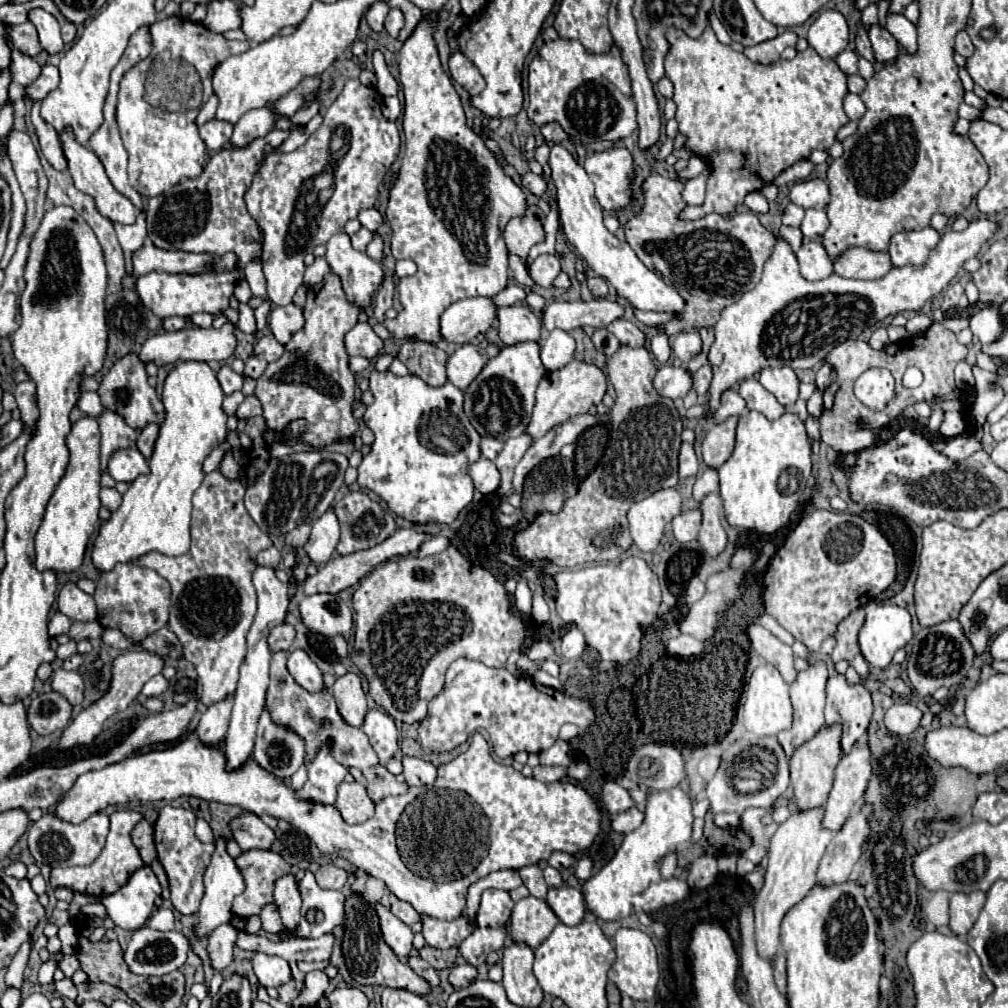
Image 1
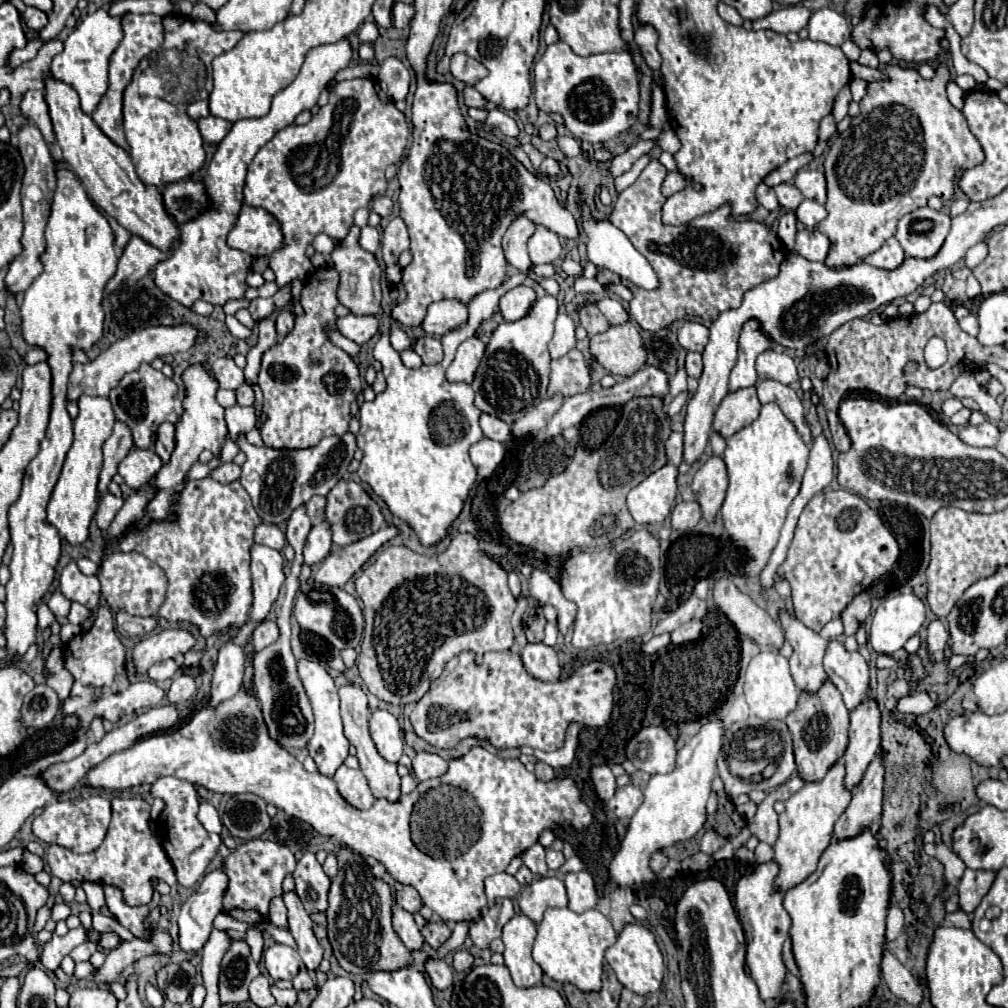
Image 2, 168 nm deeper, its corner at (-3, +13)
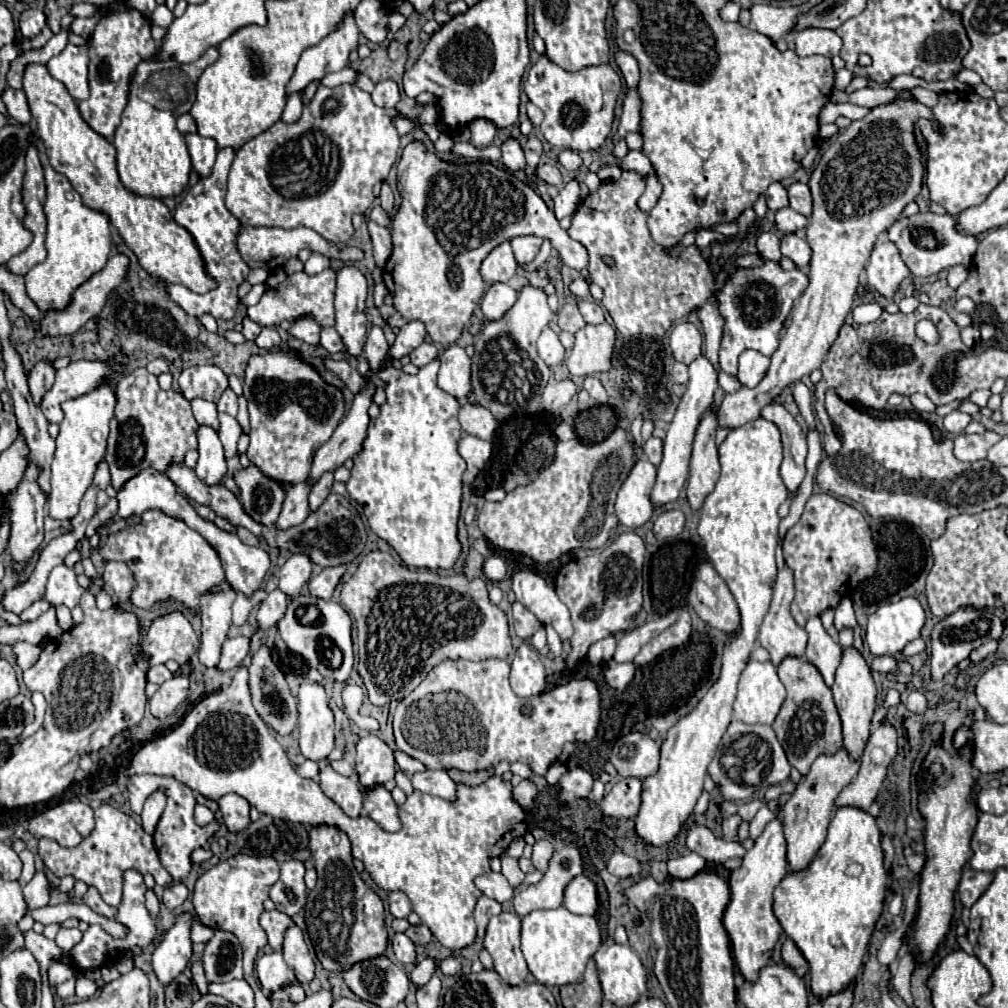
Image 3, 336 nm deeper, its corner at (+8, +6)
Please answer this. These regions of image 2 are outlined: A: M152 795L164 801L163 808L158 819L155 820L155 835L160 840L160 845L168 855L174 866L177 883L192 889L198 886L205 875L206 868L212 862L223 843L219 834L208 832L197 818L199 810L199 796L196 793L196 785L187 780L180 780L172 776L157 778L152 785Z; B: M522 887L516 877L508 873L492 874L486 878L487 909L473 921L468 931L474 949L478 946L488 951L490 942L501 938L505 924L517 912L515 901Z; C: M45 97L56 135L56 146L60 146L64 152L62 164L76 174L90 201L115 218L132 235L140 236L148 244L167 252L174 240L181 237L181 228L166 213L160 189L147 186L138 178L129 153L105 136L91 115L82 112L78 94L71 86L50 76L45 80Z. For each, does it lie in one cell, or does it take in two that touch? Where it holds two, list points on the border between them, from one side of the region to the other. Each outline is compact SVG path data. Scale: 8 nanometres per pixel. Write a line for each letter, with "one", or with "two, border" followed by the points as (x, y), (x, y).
A: one
B: two, border (514, 901), (511, 898), (502, 897), (487, 909)
C: one

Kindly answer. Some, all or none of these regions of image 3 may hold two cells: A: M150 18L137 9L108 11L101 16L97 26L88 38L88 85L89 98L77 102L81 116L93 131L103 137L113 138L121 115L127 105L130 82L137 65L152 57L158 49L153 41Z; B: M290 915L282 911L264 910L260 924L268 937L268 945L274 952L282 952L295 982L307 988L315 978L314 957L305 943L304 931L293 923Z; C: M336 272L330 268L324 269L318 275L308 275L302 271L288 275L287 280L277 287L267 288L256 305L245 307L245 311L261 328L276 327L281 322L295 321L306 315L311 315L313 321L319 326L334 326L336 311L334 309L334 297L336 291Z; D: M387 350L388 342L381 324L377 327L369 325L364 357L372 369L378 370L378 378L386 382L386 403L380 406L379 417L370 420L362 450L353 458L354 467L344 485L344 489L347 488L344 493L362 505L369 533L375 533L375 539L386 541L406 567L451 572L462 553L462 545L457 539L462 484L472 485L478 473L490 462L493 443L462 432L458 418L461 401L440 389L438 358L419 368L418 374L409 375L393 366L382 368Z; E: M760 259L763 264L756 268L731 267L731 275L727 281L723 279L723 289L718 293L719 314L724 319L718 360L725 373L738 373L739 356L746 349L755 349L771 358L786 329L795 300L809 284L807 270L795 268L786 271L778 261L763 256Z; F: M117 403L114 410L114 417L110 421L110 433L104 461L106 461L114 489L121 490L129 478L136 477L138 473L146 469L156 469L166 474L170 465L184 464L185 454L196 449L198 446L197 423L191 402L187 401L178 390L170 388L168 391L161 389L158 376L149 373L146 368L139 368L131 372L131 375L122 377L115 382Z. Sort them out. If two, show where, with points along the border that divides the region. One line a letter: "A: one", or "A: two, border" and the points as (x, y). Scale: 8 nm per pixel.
A: one
B: two, border (295, 926), (291, 925), (285, 931), (281, 945), (282, 951)
C: one
D: two, border (462, 432), (457, 443), (458, 454), (465, 464), (461, 476), (462, 483)
E: one
F: one

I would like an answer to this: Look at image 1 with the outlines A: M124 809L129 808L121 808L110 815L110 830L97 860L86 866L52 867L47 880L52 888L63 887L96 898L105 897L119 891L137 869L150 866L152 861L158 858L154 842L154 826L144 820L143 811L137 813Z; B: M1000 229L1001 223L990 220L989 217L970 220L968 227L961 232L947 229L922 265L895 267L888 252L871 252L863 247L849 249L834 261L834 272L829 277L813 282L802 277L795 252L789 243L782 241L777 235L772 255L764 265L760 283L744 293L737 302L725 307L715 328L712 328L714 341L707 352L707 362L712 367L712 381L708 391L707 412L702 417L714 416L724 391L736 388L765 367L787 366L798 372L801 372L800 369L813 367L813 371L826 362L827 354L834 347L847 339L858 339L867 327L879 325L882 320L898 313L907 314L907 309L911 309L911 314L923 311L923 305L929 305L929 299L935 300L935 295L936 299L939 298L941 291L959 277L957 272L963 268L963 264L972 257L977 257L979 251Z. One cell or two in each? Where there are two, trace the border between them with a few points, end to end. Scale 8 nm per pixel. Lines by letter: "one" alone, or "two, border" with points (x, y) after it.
A: two, border (143, 820), (132, 829), (131, 839), (144, 865)
B: two, border (893, 268), (874, 279), (851, 278), (834, 272)

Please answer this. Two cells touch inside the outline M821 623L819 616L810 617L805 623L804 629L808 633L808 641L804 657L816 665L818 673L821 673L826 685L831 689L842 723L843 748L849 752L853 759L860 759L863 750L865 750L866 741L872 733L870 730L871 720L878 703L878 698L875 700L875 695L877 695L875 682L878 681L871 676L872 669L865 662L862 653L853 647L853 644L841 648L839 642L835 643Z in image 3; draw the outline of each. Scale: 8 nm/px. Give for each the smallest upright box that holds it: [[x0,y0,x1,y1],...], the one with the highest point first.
[[804,616,842,688],[830,644,878,759]]

